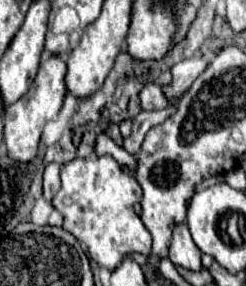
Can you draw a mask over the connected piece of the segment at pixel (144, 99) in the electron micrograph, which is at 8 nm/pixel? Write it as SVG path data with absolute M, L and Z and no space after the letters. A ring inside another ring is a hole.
M147 83L141 91L139 91L139 105L143 111L153 111L153 109L165 109L167 101L161 93L161 87L155 83Z

